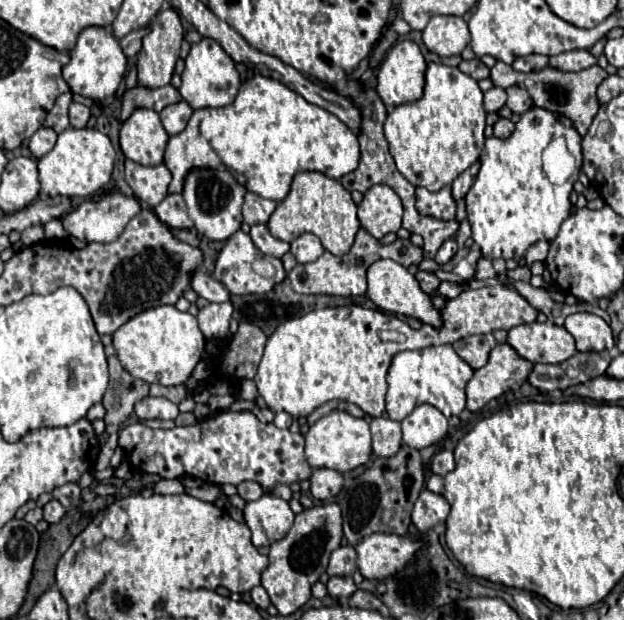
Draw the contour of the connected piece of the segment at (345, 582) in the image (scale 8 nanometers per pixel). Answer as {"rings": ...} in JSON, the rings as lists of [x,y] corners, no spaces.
{"rings":[[[332,576],[328,580],[326,588],[328,588],[328,594],[332,598],[340,598],[340,596],[348,598],[348,596],[352,596],[356,592],[356,584],[354,584],[354,580],[350,576]]]}

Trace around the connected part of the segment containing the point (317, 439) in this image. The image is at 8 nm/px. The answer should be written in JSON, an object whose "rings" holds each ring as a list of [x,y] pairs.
{"rings":[[[332,410],[328,416],[320,418],[314,426],[310,426],[306,434],[306,458],[312,468],[332,468],[338,472],[354,470],[366,464],[372,456],[370,448],[370,426],[364,418],[354,418],[348,412]]]}

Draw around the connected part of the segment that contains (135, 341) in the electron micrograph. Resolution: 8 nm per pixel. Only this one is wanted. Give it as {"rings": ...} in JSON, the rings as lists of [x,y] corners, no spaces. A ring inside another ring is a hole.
{"rings":[[[170,304],[148,308],[112,334],[112,344],[122,366],[136,378],[164,386],[184,384],[204,352],[204,336],[198,328],[198,320],[190,312],[180,312]]]}

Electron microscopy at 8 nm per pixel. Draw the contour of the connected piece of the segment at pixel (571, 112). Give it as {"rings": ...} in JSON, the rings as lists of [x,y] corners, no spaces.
{"rings":[[[496,62],[490,68],[490,80],[494,82],[494,86],[510,88],[510,86],[518,84],[518,86],[526,88],[536,106],[546,108],[550,112],[558,112],[562,116],[568,116],[574,122],[574,128],[582,136],[588,132],[588,126],[592,124],[592,120],[600,108],[598,98],[596,98],[596,88],[606,76],[608,76],[606,70],[602,70],[598,64],[594,64],[592,68],[580,70],[580,72],[562,72],[562,70],[554,70],[548,66],[548,68],[542,68],[538,72],[530,72],[530,74],[516,72],[516,70],[512,70],[512,66],[508,66],[504,62]]]}

